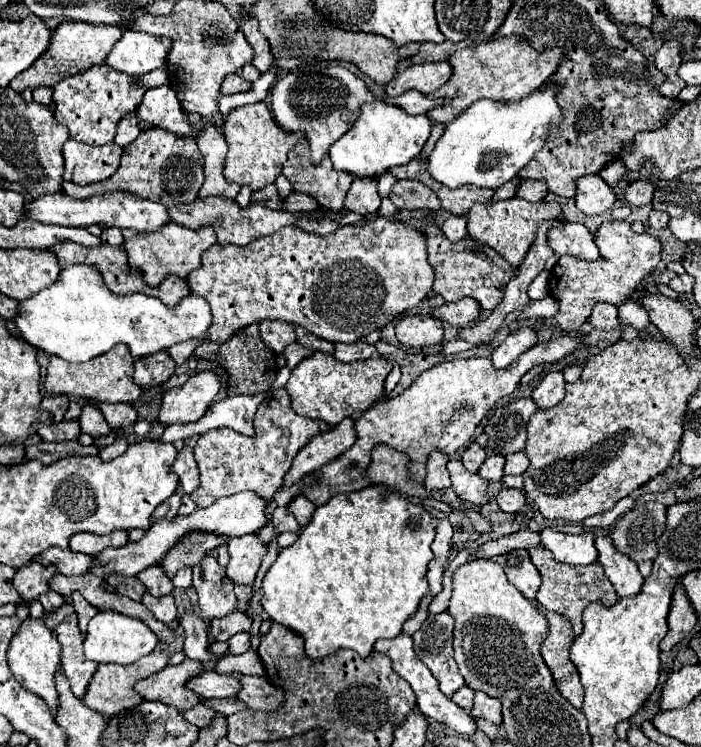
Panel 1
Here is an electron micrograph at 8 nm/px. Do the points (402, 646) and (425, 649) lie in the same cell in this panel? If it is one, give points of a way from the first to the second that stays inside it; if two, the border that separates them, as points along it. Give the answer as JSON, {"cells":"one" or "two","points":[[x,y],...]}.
{"cells":"two","points":[[412,636],[414,649],[419,660],[422,660],[425,666],[429,667],[431,674],[438,680],[442,693],[452,698]]}

